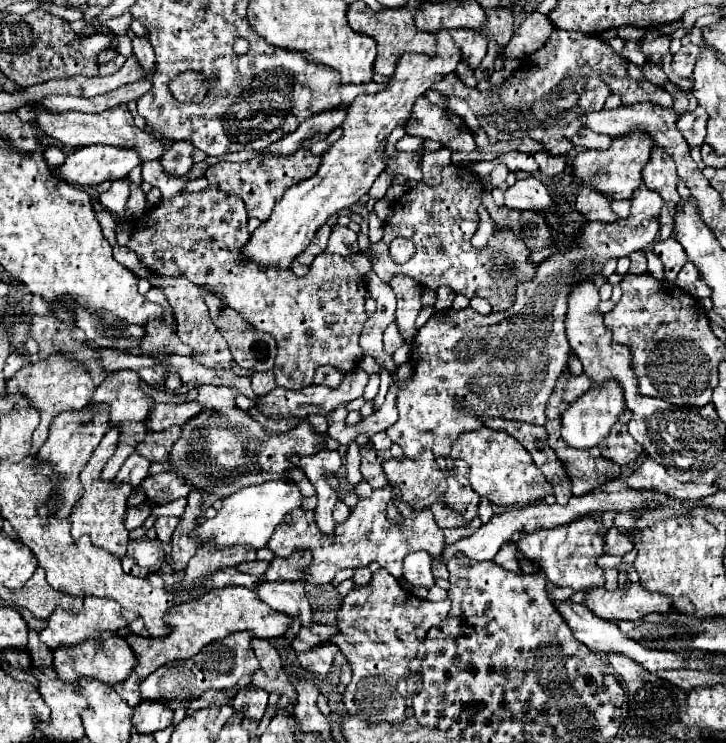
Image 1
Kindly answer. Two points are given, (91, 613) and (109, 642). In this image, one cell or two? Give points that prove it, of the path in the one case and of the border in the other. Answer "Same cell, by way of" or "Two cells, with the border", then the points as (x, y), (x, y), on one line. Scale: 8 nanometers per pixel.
Two cells, with the border (63, 645), (76, 645), (81, 641), (86, 641), (89, 637), (97, 636), (98, 634), (101, 634), (105, 631), (117, 632)

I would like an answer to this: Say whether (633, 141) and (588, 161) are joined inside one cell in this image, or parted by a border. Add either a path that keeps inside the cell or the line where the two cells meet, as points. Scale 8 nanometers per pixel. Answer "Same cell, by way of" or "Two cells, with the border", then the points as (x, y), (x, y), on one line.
Same cell, by way of (619, 155), (606, 157)

